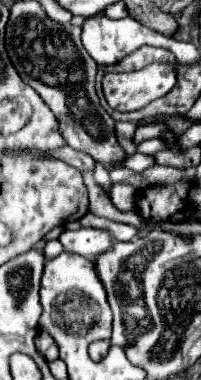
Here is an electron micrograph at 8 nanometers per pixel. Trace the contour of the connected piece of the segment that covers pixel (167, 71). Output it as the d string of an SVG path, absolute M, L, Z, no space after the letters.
M154 62L136 72L106 74L102 90L110 108L118 112L132 112L166 96L176 82L178 76L174 62Z

